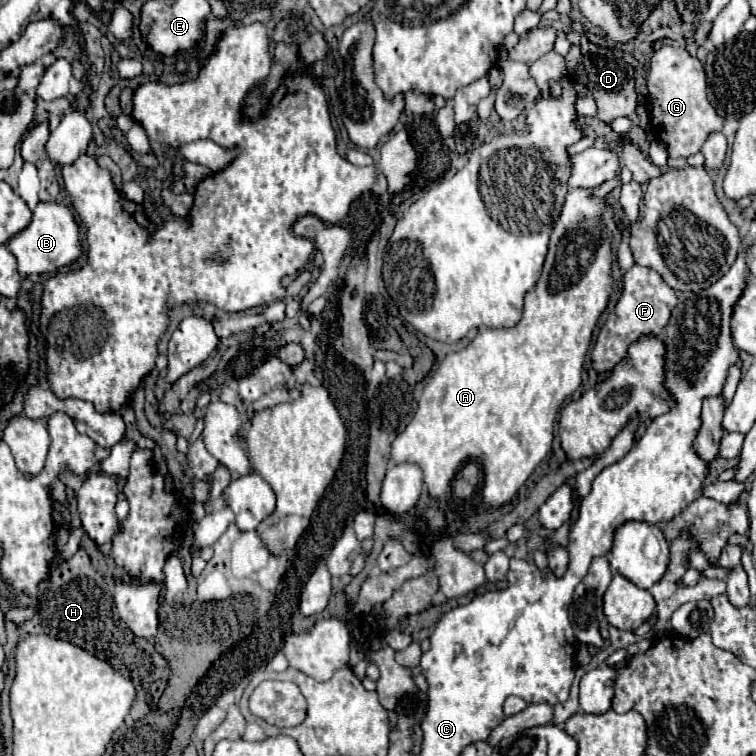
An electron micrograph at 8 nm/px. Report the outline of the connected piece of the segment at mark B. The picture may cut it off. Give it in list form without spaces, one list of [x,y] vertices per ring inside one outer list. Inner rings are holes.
[[[39,202],[33,210],[33,218],[27,228],[19,234],[11,236],[7,248],[17,258],[19,274],[47,274],[55,272],[61,266],[69,266],[73,260],[81,256],[79,242],[79,226],[75,222],[73,212],[65,204],[57,202]]]

